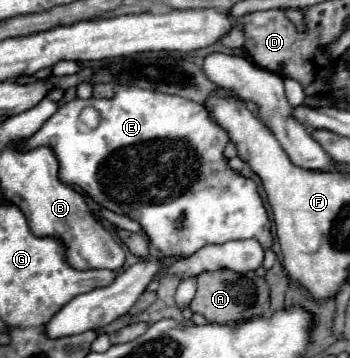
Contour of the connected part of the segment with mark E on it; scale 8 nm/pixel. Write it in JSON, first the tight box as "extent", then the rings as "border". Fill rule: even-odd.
{"extent":[24,86,274,258],"border":[[[118,86],[110,100],[76,98],[62,104],[34,136],[24,140],[24,148],[50,146],[60,160],[62,182],[70,186],[76,184],[100,206],[136,220],[150,238],[150,244],[166,258],[192,256],[204,246],[246,238],[254,238],[264,250],[270,250],[274,236],[270,232],[270,218],[264,200],[260,198],[258,184],[228,166],[228,158],[224,156],[228,142],[228,132],[208,116],[204,106],[172,94],[136,90],[136,86]],[[86,106],[94,106],[100,112],[102,120],[96,128],[88,128],[80,120],[80,112]]]}

